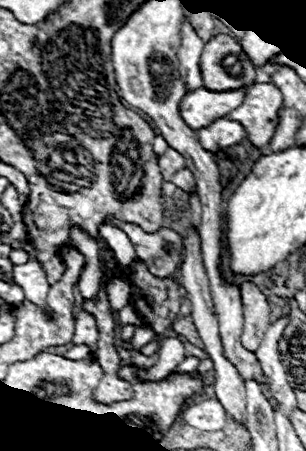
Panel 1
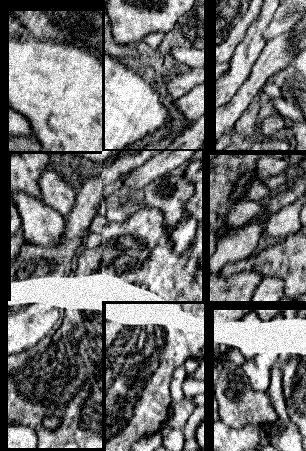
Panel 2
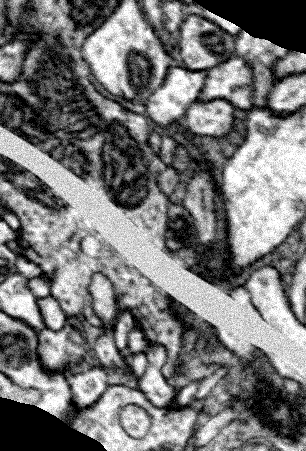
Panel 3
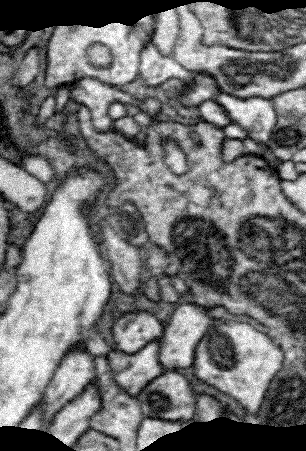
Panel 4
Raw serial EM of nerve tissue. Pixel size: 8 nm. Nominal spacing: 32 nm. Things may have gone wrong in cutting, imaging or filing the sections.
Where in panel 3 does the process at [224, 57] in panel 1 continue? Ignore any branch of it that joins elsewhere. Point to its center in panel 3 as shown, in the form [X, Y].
[201, 44]

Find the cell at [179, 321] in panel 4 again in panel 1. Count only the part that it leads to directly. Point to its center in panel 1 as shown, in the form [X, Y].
[197, 109]

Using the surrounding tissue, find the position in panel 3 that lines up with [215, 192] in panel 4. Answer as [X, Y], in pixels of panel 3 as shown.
[79, 243]

